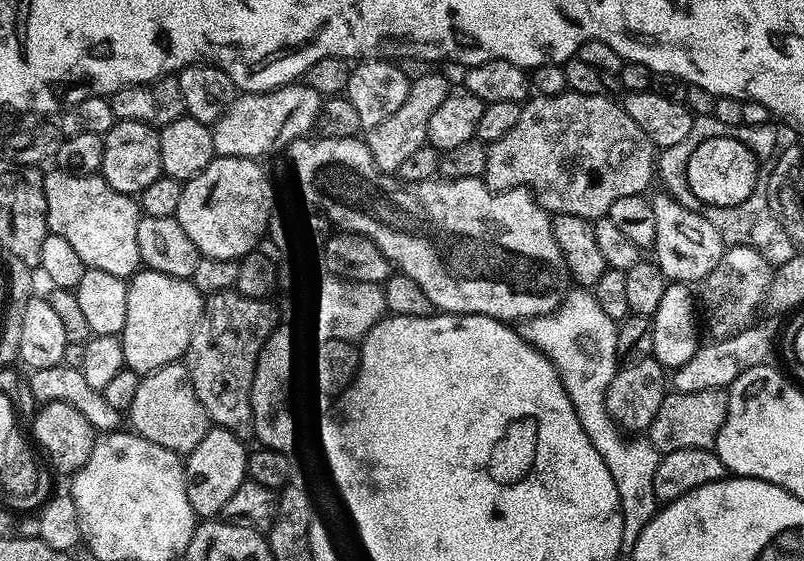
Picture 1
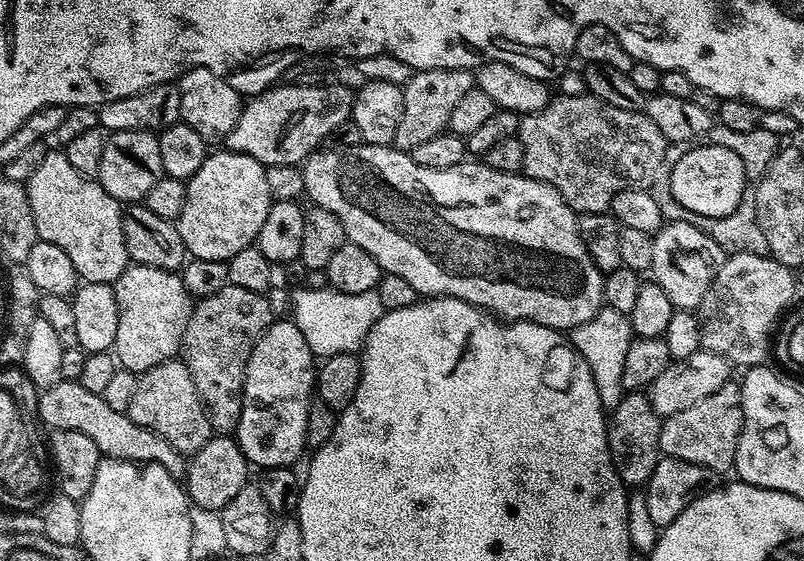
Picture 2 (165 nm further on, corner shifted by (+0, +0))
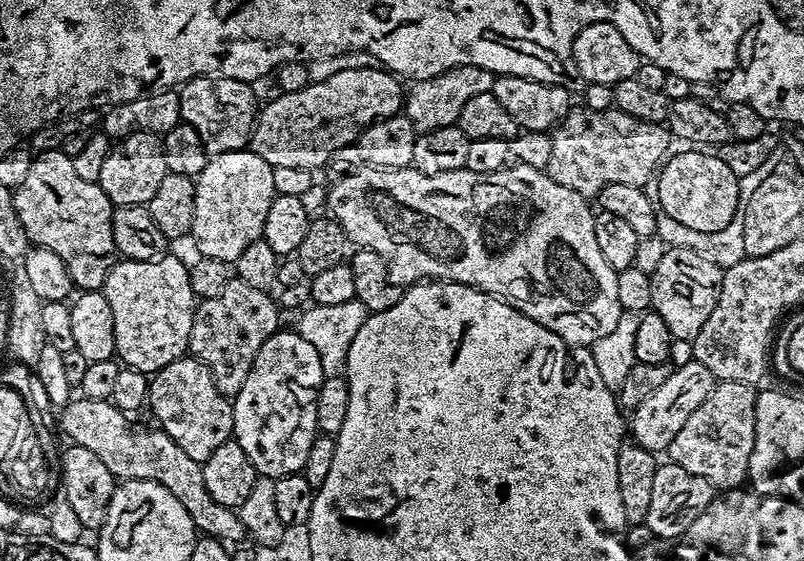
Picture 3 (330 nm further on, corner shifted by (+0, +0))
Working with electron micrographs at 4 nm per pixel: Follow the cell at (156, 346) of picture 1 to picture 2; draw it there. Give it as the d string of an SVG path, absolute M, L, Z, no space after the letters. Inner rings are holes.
M132 264L116 281L116 305L118 306L118 334L114 345L116 363L134 373L145 372L162 362L173 359L181 351L184 331L194 304L190 299L183 279L176 272Z

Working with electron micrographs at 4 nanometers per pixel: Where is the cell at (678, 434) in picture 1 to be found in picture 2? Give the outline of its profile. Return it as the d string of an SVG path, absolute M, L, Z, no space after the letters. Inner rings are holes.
M726 383L709 397L694 402L694 406L689 406L673 416L663 417L660 425L660 451L665 457L696 463L717 474L731 473L736 463L736 447L740 445L743 421L739 383Z

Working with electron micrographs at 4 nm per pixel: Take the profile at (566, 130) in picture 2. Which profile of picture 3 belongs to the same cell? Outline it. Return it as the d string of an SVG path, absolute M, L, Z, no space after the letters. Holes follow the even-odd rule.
M614 106L604 110L573 107L550 135L548 177L585 198L599 197L603 188L615 184L639 188L651 185L670 152L670 133L664 124L630 118Z

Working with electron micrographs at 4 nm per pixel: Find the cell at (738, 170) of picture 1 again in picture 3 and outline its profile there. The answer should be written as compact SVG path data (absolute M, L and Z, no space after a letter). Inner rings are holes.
M688 148L686 152L673 153L663 164L656 186L680 186L680 188L656 188L656 192L680 192L688 194L688 208L684 208L684 224L698 232L721 232L733 221L740 210L740 177L722 162L715 153Z

